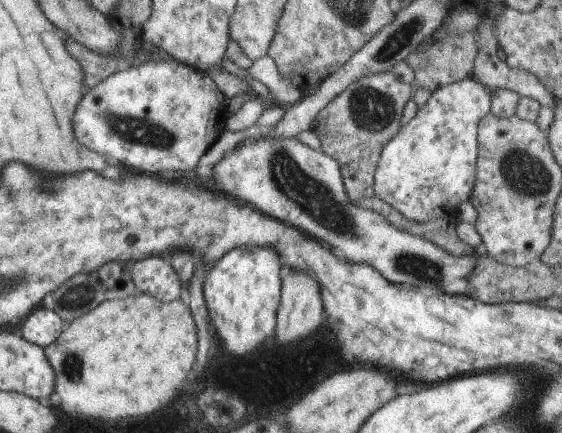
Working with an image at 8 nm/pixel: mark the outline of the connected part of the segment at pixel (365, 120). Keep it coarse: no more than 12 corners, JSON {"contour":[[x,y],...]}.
{"contour":[[393,71],[361,79],[313,131],[341,163],[349,197],[373,187],[399,133],[409,87]]}

